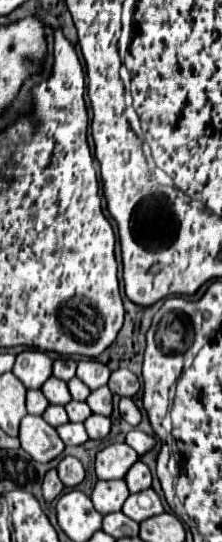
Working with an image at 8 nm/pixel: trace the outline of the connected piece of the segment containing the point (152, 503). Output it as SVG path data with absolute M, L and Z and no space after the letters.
M148 488L144 492L130 494L128 500L122 506L122 512L132 520L142 522L142 520L146 520L150 516L156 516L156 514L164 512L164 508L162 508L162 502L160 502L158 494L152 488Z

